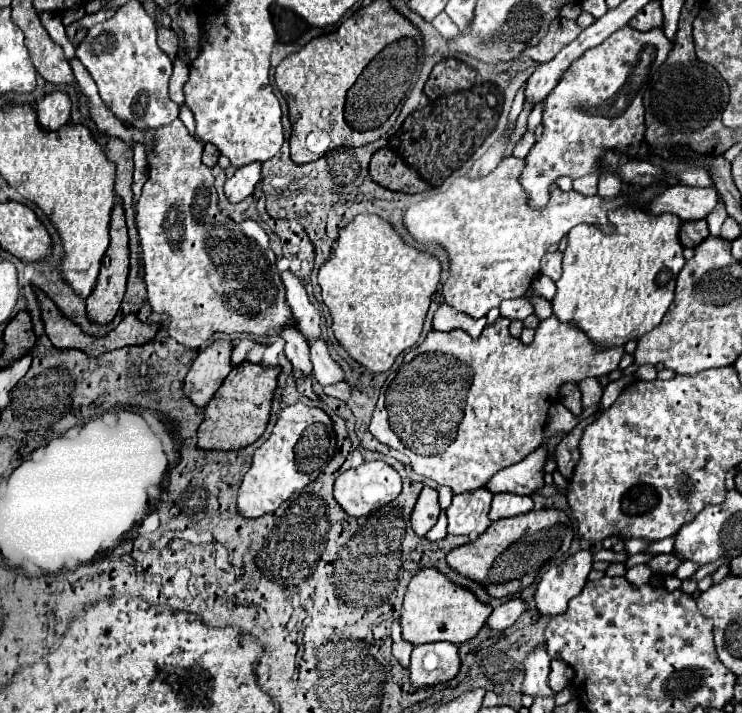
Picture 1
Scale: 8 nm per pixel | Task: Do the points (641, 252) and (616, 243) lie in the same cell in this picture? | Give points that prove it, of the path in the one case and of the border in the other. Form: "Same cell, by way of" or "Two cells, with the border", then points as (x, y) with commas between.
Same cell, by way of (623, 258)

